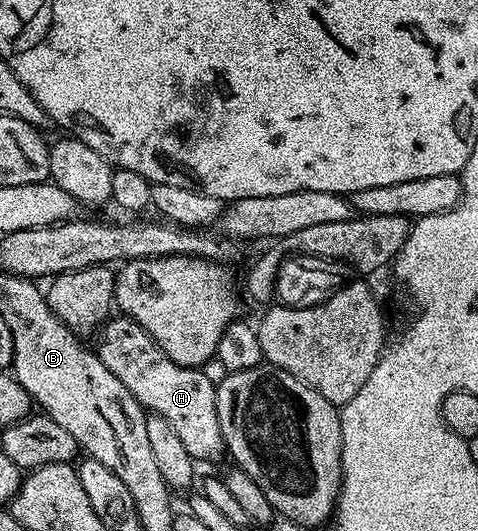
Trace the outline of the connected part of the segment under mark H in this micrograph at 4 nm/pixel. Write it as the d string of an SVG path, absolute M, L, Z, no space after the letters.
M125 315L111 316L106 324L101 326L97 337L96 352L100 363L104 363L104 367L108 367L108 371L112 371L112 375L116 375L116 379L120 379L120 383L124 383L128 391L132 391L132 395L142 404L147 414L163 417L168 421L169 426L176 431L176 436L184 442L188 455L199 462L214 461L218 456L223 456L224 442L220 431L220 419L216 415L216 387L212 379L208 379L208 375L202 373L201 368L183 369L180 363L168 359L161 347L154 344L148 331L144 331L140 323Z

